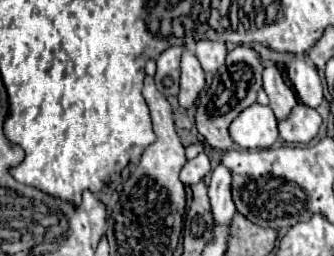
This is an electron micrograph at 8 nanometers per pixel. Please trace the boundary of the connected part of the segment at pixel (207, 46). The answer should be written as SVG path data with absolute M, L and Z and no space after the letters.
M199 41L195 45L195 57L205 73L215 73L225 63L225 55L227 49L223 41Z

